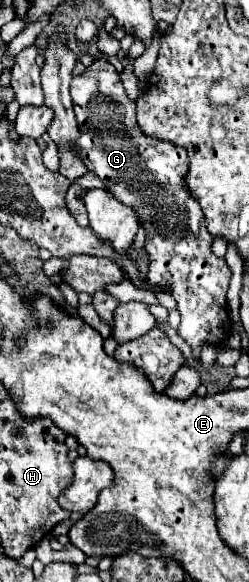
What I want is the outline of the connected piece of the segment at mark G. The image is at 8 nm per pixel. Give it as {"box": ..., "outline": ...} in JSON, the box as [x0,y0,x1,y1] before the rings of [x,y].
{"box":[71,60,231,356],"outline":[[[95,60],[89,68],[85,68],[83,74],[75,76],[71,88],[71,98],[73,98],[73,108],[75,116],[79,122],[79,156],[85,162],[89,172],[95,172],[107,186],[111,194],[117,196],[117,200],[125,202],[131,206],[139,222],[145,226],[147,240],[145,240],[145,250],[149,254],[149,272],[147,272],[147,282],[149,284],[167,284],[171,296],[177,302],[177,310],[181,314],[181,326],[179,326],[179,336],[193,348],[193,354],[199,356],[203,344],[213,344],[217,346],[219,340],[229,336],[231,330],[231,320],[227,314],[227,288],[229,288],[229,278],[231,270],[223,258],[217,258],[211,252],[211,234],[205,230],[205,218],[201,214],[201,208],[197,206],[197,200],[185,190],[185,182],[181,178],[189,170],[189,158],[183,148],[173,145],[157,138],[145,136],[139,126],[137,126],[137,114],[135,114],[135,102],[127,98],[125,88],[121,84],[119,72],[115,66],[107,60]]]}

